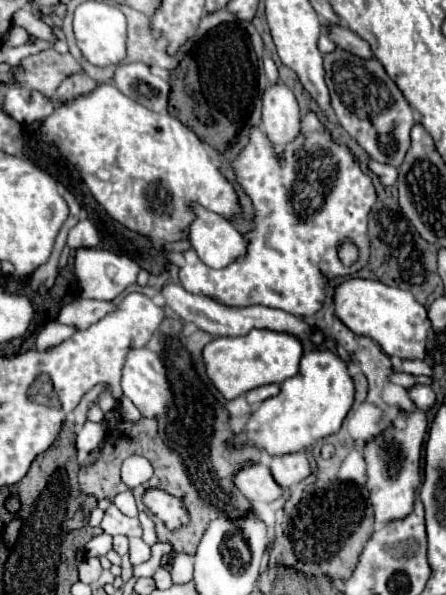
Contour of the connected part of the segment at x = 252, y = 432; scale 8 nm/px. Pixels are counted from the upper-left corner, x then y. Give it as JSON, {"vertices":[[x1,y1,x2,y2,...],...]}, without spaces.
{"vertices":[[315,349,307,355,303,355,299,373,295,377,283,381,281,391,275,397,269,397,267,401,263,401,259,405,259,409,255,409,251,413,249,423,245,425,245,429,241,433,235,435,233,441,265,447,269,455,285,455,285,453,309,449,309,447,313,447,315,441,321,441,339,431,345,415,349,413,349,409,353,405,353,397,355,397,355,385,347,371,347,361,329,349]]}

